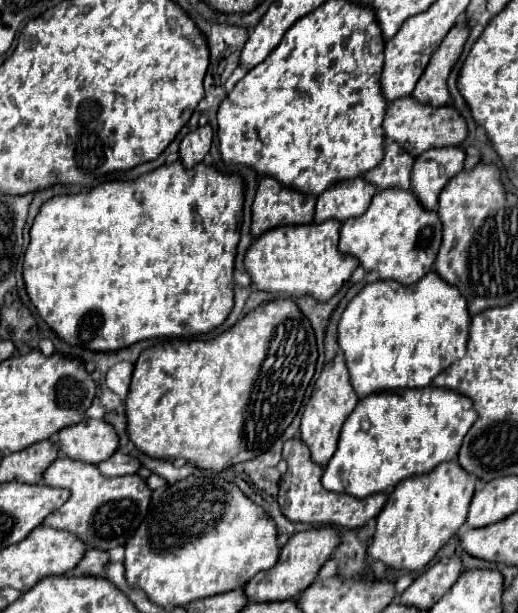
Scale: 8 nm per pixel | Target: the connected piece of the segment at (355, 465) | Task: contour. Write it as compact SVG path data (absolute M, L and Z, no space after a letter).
M426 386L418 390L394 390L394 392L380 392L372 394L358 402L354 412L346 418L338 448L330 462L324 468L322 486L332 492L344 492L354 498L366 498L376 492L392 492L402 480L428 474L432 468L436 468L442 462L454 460L458 454L458 448L462 444L462 438L478 418L472 400L466 396L460 396L452 390Z

